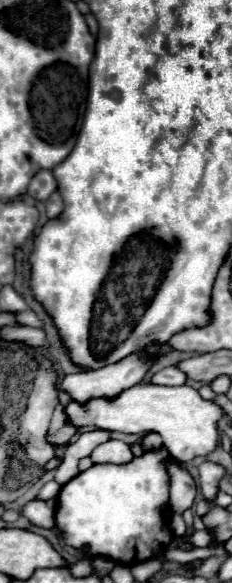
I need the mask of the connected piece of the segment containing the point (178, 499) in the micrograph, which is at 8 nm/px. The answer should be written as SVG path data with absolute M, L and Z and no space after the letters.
M166 459L164 461L168 467L168 475L170 475L170 511L172 513L182 513L188 507L192 507L192 501L196 497L196 483L190 477L190 473L176 461Z

